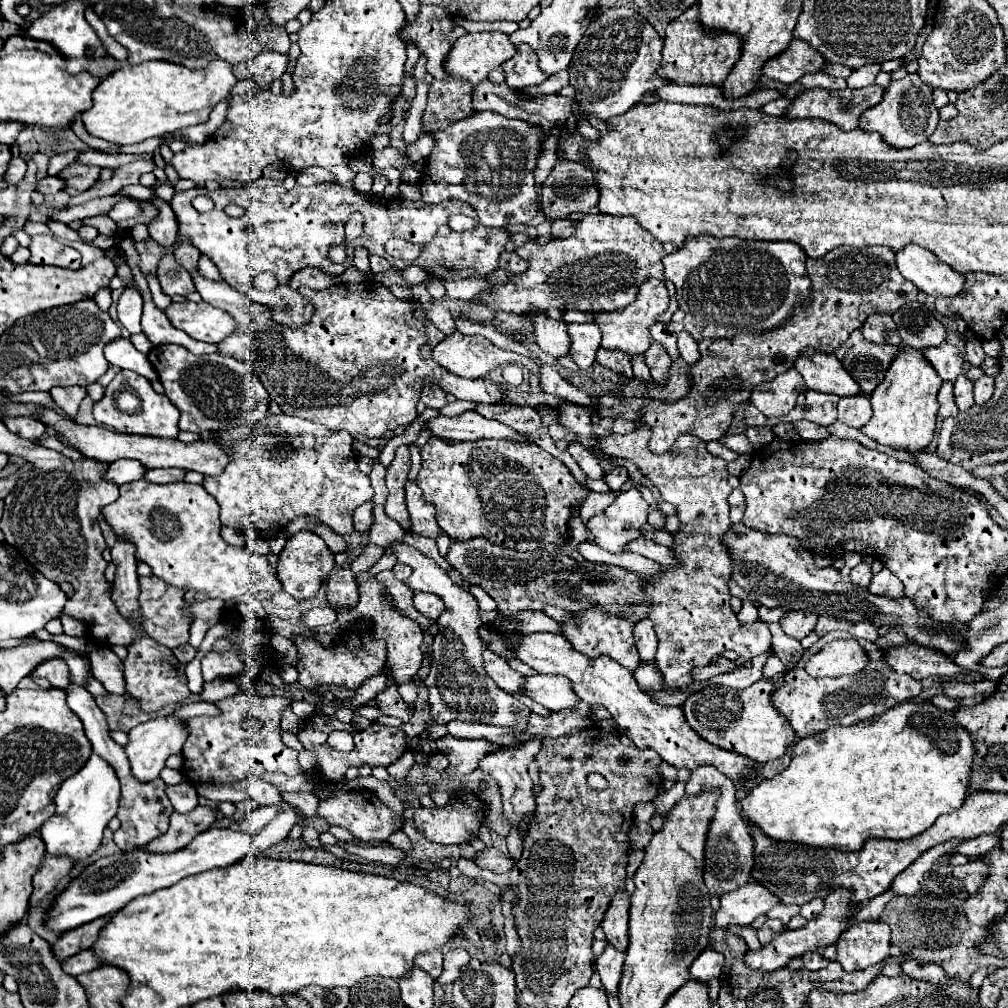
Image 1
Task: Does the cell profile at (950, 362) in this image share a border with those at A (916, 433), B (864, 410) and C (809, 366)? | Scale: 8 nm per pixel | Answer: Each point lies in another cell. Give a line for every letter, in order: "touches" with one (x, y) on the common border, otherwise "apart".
A: touches (932, 365)
B: apart
C: apart

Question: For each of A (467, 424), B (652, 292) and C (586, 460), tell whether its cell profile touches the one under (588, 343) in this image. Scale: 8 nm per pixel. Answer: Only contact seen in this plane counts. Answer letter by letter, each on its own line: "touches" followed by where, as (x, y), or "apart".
A: apart
B: touches (600, 332)
C: apart

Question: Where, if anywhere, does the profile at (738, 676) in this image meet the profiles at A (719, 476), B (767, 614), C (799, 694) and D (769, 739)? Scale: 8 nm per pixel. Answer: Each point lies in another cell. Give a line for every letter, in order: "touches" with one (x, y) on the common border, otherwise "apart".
A: touches (761, 653)
B: apart
C: apart
D: touches (735, 688)

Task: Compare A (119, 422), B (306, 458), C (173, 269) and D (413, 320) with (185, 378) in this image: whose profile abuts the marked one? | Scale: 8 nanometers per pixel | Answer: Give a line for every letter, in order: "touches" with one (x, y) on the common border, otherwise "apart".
A: touches (176, 407)
B: touches (228, 428)
C: apart
D: touches (250, 369)

